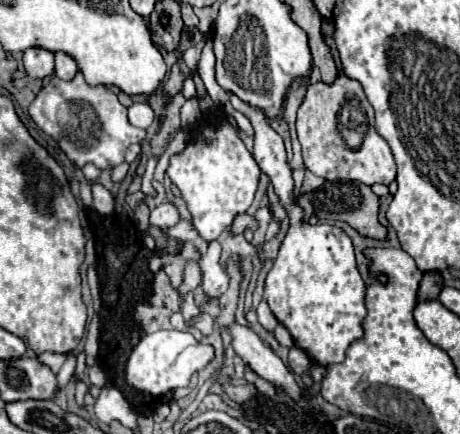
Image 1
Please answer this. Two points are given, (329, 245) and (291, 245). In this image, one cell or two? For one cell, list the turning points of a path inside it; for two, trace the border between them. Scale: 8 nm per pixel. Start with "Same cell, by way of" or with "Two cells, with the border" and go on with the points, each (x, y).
Same cell, by way of (310, 241)

